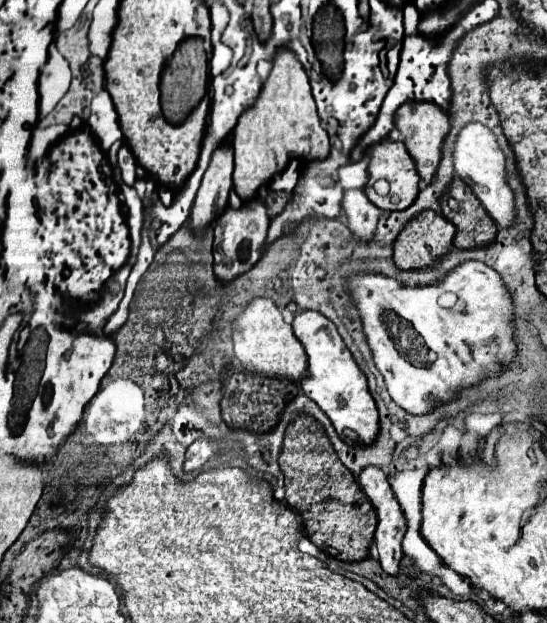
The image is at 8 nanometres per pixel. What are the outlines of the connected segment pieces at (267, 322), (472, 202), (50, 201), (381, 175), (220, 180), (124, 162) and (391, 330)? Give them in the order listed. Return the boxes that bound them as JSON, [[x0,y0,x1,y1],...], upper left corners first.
[[232,297,306,381],[440,177,496,249],[36,129,130,303],[364,139,420,209],[190,141,234,229],[118,145,136,185],[346,261,514,413]]

